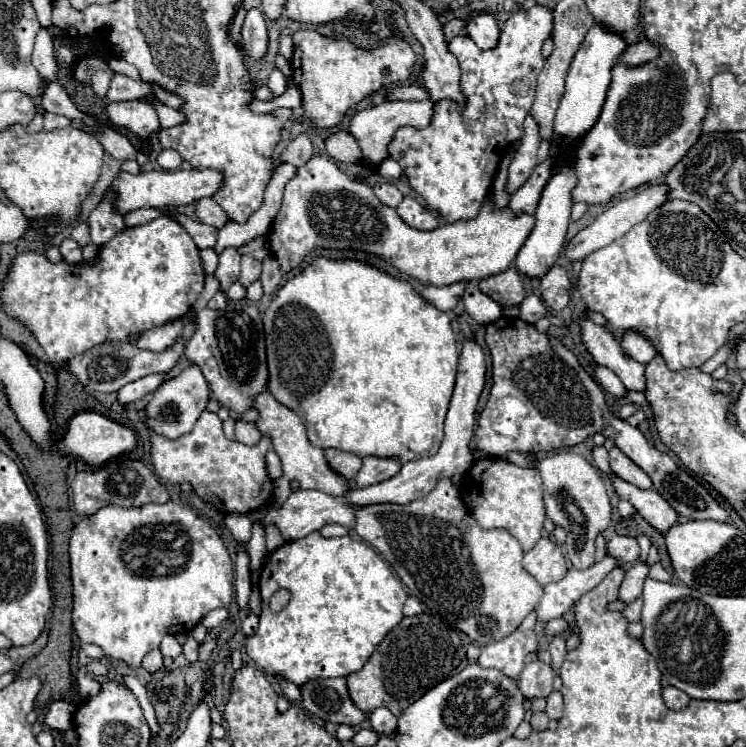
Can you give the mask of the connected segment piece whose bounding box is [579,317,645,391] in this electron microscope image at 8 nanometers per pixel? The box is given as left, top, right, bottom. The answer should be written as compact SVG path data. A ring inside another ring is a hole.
M581 319L581 335L597 365L609 367L629 391L645 391L645 365L631 359L611 333L589 319Z

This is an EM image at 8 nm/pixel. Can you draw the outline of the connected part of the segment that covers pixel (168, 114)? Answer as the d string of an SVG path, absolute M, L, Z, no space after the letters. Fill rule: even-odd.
M153 105L153 107L159 113L159 121L161 121L163 129L169 129L169 127L175 127L175 125L187 121L187 117L183 113L179 113L179 111L175 111L175 109L167 107L167 105Z

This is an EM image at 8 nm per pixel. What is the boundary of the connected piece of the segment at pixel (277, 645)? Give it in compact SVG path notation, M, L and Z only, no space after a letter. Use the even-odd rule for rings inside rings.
M319 531L307 535L305 541L287 541L283 547L271 551L261 567L259 589L263 611L259 615L257 633L245 637L245 651L259 667L263 667L265 673L283 677L295 685L323 677L347 677L359 671L383 637L401 623L401 611L407 599L401 581L391 573L387 563L371 545L359 543L353 537L325 539ZM277 589L287 589L291 599L281 613L271 613L267 603Z

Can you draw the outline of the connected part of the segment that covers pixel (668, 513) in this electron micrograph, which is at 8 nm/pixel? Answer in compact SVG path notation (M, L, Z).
M609 473L609 479L611 479L617 495L621 499L629 501L637 509L637 513L657 531L667 533L677 523L675 509L671 509L671 505L667 505L667 501L663 501L663 497L659 497L659 493L655 493L655 489L643 491L643 489L635 487L633 483L619 479L613 473Z

